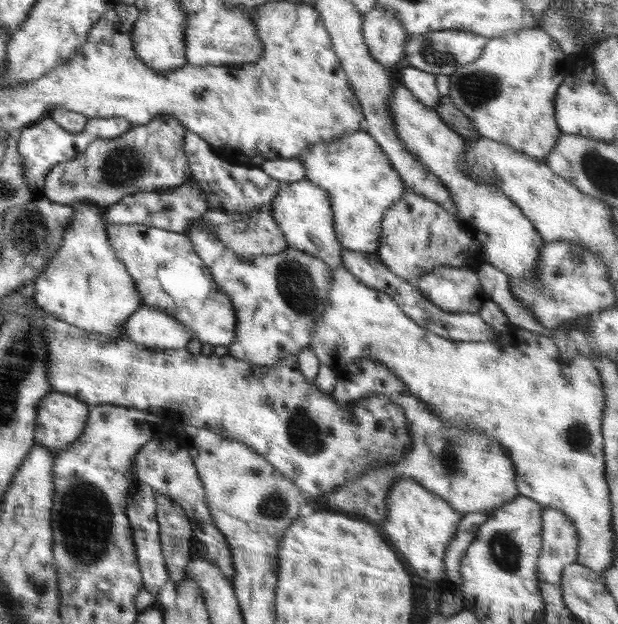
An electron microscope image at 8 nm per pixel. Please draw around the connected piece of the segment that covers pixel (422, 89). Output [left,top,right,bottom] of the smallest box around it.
[400,66,441,107]

